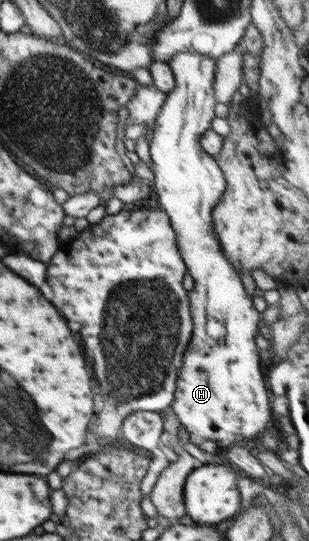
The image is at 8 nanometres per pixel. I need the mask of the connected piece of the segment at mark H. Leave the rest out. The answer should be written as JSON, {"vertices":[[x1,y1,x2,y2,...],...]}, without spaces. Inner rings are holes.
{"vertices":[[184,51,173,55,168,65,175,75,175,86,167,94,162,109,151,124,149,136,151,168,155,173,152,184,153,196,168,214,177,235,180,255,194,279,194,288,189,291,193,330,183,357,182,369,176,380,174,402,170,408,189,433,190,443,202,451,216,453,220,447,228,448,234,442,257,438,271,425,277,424,277,421,272,419,273,411,270,410,265,387,266,379,260,370,260,349,254,342,259,332,262,313,254,308,251,295,244,287,233,263,230,263,225,251,222,251,213,226,213,209,221,199,227,184,218,162,202,149,199,139,211,128,211,121,217,116,217,101,213,93,216,60,199,53]]}

